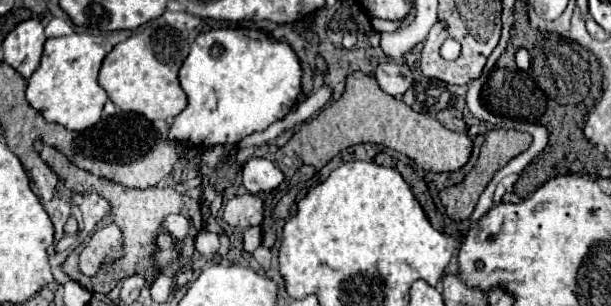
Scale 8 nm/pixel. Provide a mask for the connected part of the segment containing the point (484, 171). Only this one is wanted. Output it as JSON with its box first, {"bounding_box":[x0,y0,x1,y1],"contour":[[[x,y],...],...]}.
{"bounding_box":[439,130,531,222],"contour":[[[491,130],[491,132],[487,132],[475,168],[465,176],[465,180],[461,184],[445,188],[445,190],[439,192],[439,198],[441,198],[441,202],[443,202],[445,210],[447,210],[447,216],[453,218],[455,222],[467,220],[473,214],[473,208],[475,208],[481,192],[487,188],[487,184],[493,180],[493,176],[503,166],[507,166],[515,156],[525,152],[529,148],[529,144],[531,144],[531,134],[529,132],[519,132],[519,130]]]}

